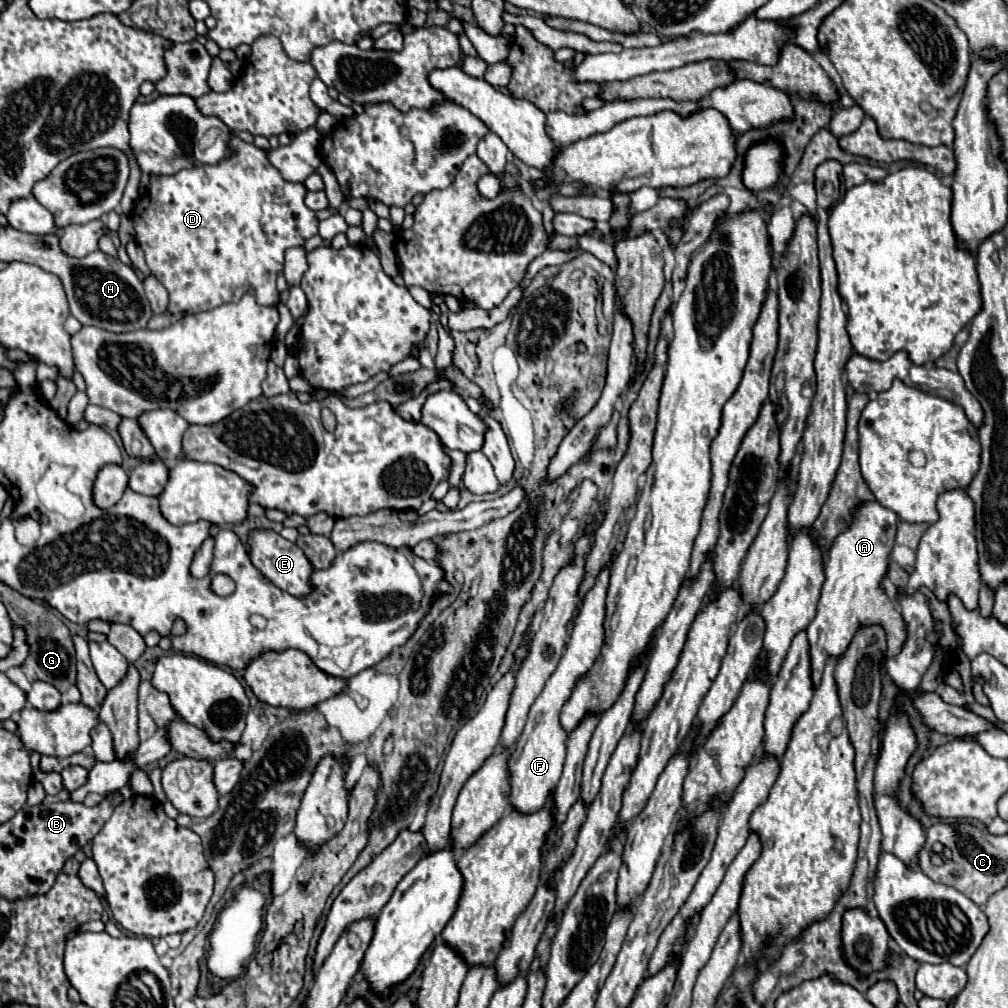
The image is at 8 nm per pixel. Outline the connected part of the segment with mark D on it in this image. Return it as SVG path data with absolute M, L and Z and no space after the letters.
M233 137L231 147L235 149L235 155L225 159L225 161L221 161L221 163L217 163L217 165L203 165L203 167L197 167L197 169L183 169L181 173L177 173L173 177L153 177L153 181L149 185L149 193L145 197L141 197L137 201L137 205L133 207L133 211L131 211L131 219L133 219L133 225L135 225L135 239L137 239L139 247L145 253L145 261L147 261L151 273L159 279L159 283L169 293L169 313L203 313L203 311L215 309L215 307L219 307L223 303L239 301L247 291L255 293L255 301L259 305L277 305L279 291L277 291L275 281L277 281L277 275L283 271L285 249L289 249L289 247L303 247L309 237L317 235L319 221L315 217L315 211L311 211L305 205L307 187L303 183L285 181L277 173L277 169L273 169L273 165L269 165L263 149L259 149L255 145L249 145L249 143L245 143L245 141L237 139L237 137Z

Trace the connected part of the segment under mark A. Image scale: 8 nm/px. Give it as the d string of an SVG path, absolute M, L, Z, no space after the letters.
M875 501L861 505L851 527L833 541L825 559L825 581L817 605L817 615L807 629L813 689L817 689L821 683L825 661L829 657L839 659L849 649L853 635L859 629L877 623L885 627L889 653L897 651L897 645L901 645L901 637L905 637L905 633L901 633L901 621L897 621L897 605L889 601L887 593L879 585L889 565L889 553L895 545L895 535L897 515Z

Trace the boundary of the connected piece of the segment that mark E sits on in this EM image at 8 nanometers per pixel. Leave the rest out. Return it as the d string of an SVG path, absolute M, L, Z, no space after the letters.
M253 531L249 535L249 545L251 545L251 563L279 589L287 591L293 597L307 597L309 593L313 593L313 585L311 585L311 573L313 573L313 565L311 561L305 557L303 549L297 543L291 543L287 539L283 539L279 533L275 531Z

